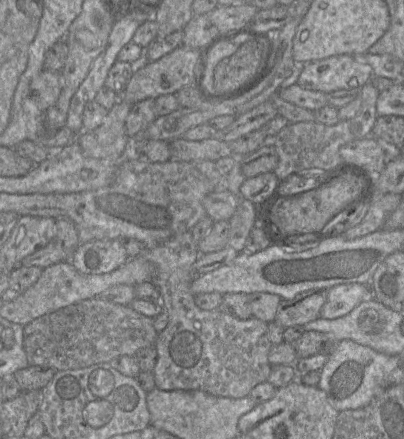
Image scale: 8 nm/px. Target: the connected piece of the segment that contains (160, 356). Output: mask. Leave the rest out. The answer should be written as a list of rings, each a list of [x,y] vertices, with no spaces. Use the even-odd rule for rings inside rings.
[[[192,232],[174,235],[154,248],[143,248],[139,256],[155,266],[155,277],[151,281],[161,294],[161,305],[169,317],[167,327],[158,334],[155,342],[157,361],[153,370],[155,387],[159,390],[200,390],[214,396],[243,398],[250,396],[252,389],[268,381],[273,366],[268,356],[273,346],[269,339],[268,323],[255,317],[240,320],[220,310],[206,311],[195,302],[196,295],[191,290],[191,267],[200,257]]]

